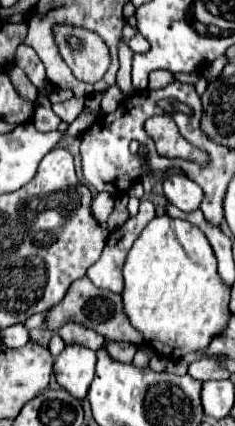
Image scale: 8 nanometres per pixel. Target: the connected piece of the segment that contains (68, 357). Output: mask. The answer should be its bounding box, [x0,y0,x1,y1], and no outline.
[53,345,95,399]

